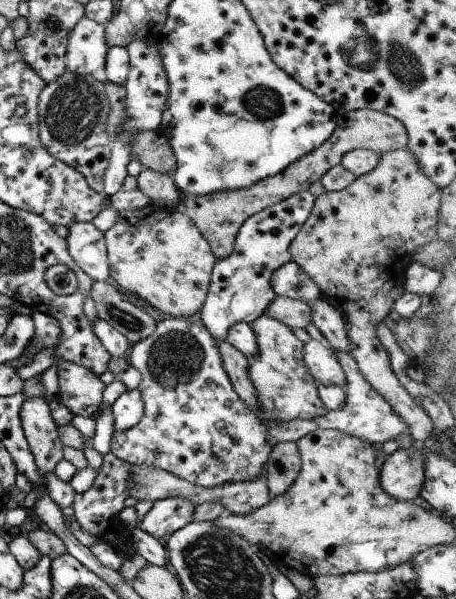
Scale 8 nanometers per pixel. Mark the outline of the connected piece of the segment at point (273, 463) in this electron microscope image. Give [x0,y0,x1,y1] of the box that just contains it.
[264,441,301,499]

